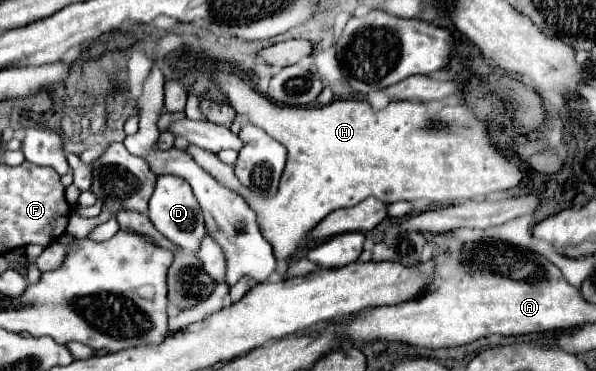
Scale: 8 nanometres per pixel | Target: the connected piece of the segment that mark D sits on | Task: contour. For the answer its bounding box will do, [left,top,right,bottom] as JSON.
[147,176,205,252]

